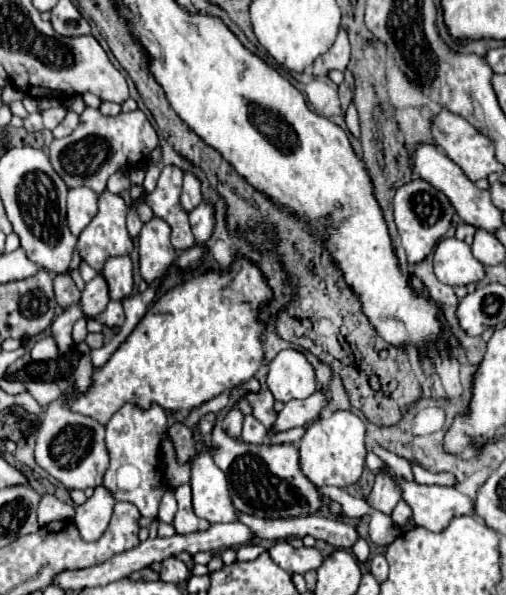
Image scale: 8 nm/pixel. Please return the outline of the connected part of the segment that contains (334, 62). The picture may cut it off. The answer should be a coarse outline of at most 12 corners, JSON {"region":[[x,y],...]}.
{"region":[[340,28],[332,48],[314,60],[312,72],[346,70],[350,42]]}

